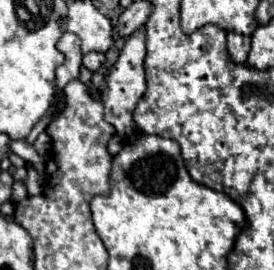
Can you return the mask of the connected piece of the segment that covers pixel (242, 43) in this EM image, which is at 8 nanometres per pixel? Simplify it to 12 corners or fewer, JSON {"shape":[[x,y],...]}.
{"shape":[[227,33],[229,57],[245,63],[251,49],[251,37]]}

